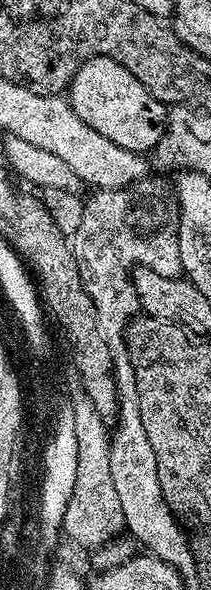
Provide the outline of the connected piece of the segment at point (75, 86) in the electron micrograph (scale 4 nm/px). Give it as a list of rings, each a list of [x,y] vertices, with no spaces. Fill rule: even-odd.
[[[95,55],[81,65],[68,86],[66,98],[74,113],[78,113],[78,117],[82,117],[90,129],[102,133],[102,137],[114,141],[114,145],[122,145],[122,149],[137,153],[155,149],[164,135],[164,126],[168,124],[165,104],[159,103],[148,92],[146,85],[142,85],[142,81],[138,81],[138,77],[126,69],[126,65],[108,55]]]

